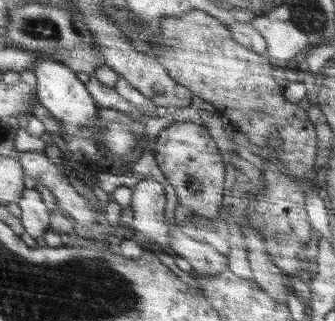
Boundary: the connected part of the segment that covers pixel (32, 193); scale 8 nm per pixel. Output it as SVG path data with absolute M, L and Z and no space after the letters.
M24 189L18 204L23 211L21 222L27 234L33 238L43 237L49 229L49 212L42 194L37 189Z

